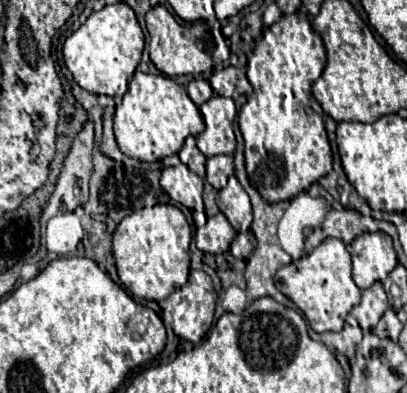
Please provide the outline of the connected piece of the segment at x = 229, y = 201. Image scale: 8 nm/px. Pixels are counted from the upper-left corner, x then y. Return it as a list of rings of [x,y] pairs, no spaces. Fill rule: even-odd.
[[[234,175],[228,179],[228,185],[224,189],[220,189],[218,207],[236,231],[250,227],[252,205],[250,205],[246,191],[242,189],[242,185],[238,183],[238,179]]]

